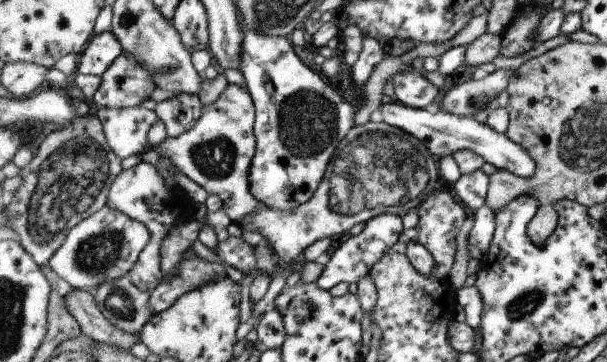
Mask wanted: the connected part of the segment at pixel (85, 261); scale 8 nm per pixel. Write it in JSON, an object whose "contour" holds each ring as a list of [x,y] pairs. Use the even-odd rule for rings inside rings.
{"contour":[[[107,204],[69,231],[63,245],[50,259],[49,265],[58,277],[75,290],[97,288],[105,281],[115,281],[119,277],[128,276],[150,239],[150,229],[144,223]]]}

